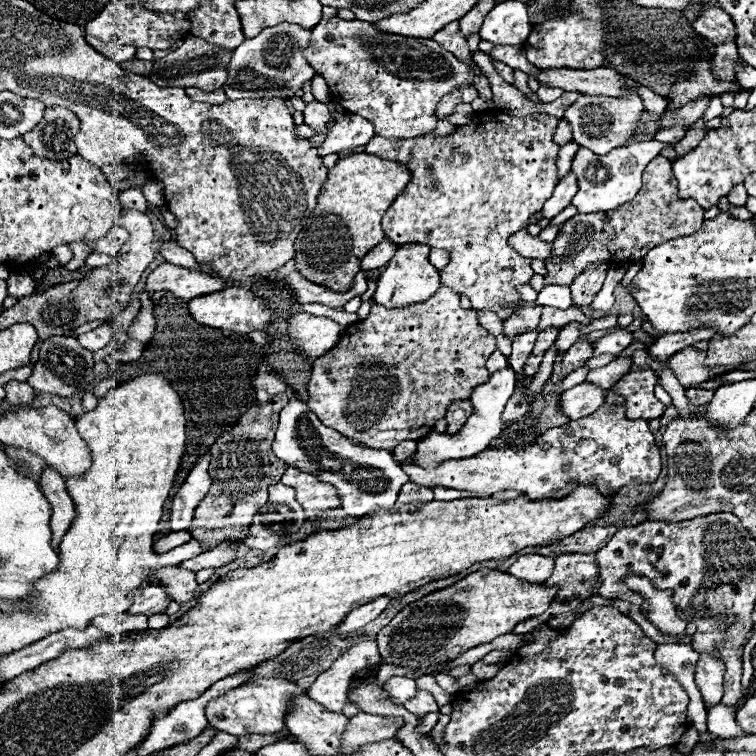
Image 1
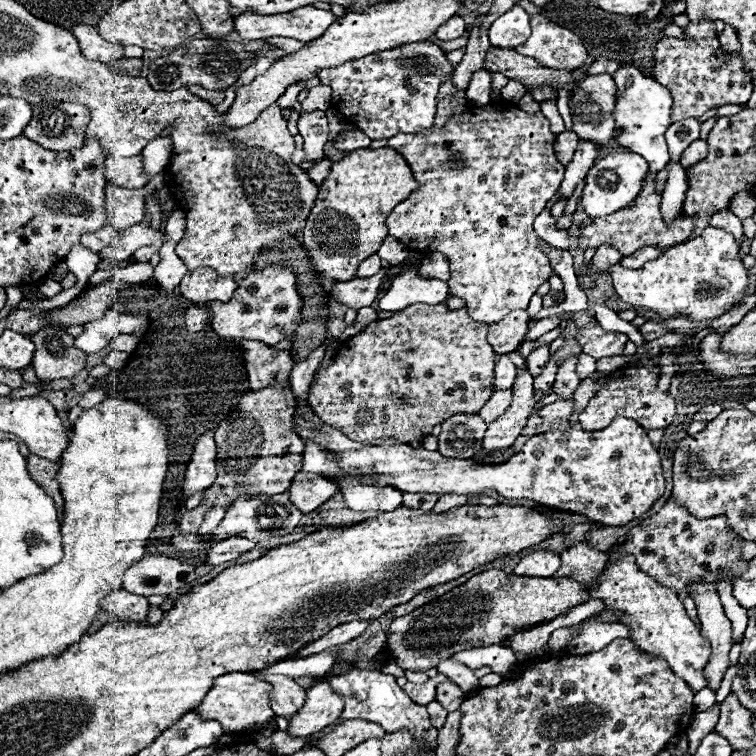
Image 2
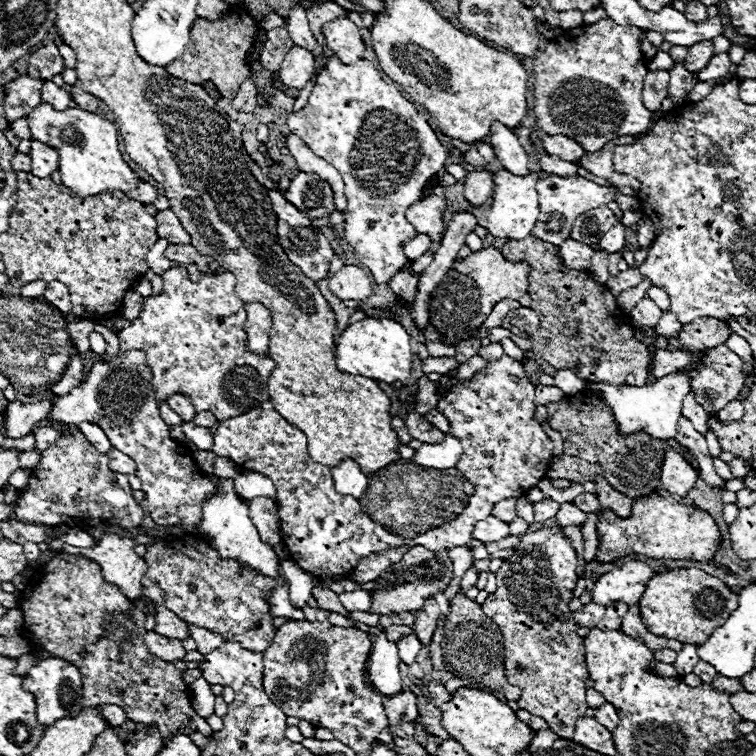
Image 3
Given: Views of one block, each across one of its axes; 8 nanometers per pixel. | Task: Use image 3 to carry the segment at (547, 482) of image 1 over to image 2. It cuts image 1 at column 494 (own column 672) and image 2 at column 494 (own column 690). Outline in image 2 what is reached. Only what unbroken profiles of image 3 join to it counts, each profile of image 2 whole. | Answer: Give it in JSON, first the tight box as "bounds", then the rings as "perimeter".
{"bounds":[292,416,664,526],"perimeter":[[[300,416],[292,418],[292,430],[304,442],[318,442],[330,448],[344,472],[358,470],[362,484],[392,484],[402,492],[420,494],[480,494],[498,490],[504,498],[528,498],[554,510],[566,510],[602,526],[624,526],[648,512],[664,494],[660,456],[652,448],[646,430],[632,418],[616,416],[610,426],[586,432],[580,424],[560,432],[532,436],[524,448],[504,464],[476,464],[474,460],[444,458],[440,452],[412,448],[398,440],[380,446],[366,446],[348,440],[338,428],[314,424]]]}

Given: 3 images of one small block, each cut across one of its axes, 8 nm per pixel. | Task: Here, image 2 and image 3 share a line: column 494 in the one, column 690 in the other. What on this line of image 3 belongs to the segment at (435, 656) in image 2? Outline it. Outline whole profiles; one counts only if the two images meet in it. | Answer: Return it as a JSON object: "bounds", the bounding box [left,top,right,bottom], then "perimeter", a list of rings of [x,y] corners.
{"bounds":[638,568,738,644],"perimeter":[[[676,568],[654,576],[638,604],[644,624],[654,634],[676,638],[682,644],[702,644],[736,610],[738,596],[722,580],[698,568]]]}

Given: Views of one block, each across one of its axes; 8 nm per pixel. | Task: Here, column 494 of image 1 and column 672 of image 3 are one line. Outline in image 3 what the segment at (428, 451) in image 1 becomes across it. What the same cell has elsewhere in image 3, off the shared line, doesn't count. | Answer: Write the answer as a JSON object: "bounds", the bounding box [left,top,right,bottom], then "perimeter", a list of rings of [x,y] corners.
{"bounds":[590,370,690,440],"perimeter":[[[676,370],[664,378],[658,378],[650,382],[648,386],[608,386],[608,384],[594,384],[590,390],[598,392],[604,402],[612,408],[616,424],[620,432],[624,434],[634,434],[636,430],[648,432],[652,438],[668,440],[676,436],[676,422],[680,418],[682,410],[682,398],[690,392],[690,376],[684,374],[682,370]]]}

